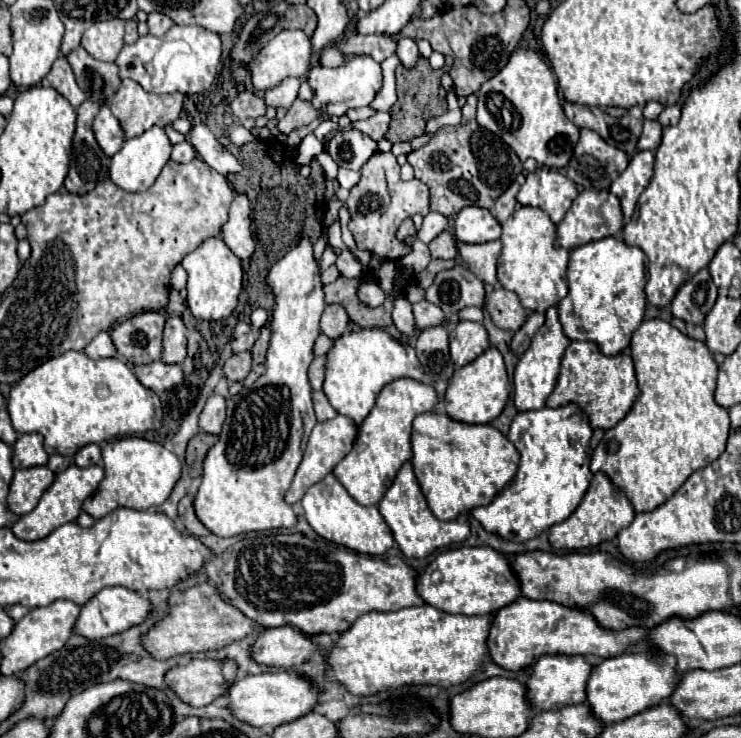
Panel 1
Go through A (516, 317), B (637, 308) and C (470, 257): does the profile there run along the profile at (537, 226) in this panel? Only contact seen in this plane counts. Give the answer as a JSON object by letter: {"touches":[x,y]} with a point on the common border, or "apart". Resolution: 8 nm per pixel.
{"A":{"touches":[516,295]},"B":{"touches":[566,280]},"C":{"touches":[497,261]}}

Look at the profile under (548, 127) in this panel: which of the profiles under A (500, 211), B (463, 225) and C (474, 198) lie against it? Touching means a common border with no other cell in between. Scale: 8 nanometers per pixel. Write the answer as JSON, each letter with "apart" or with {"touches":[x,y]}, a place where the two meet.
{"A":"apart","B":"apart","C":{"touches":[494,133]}}

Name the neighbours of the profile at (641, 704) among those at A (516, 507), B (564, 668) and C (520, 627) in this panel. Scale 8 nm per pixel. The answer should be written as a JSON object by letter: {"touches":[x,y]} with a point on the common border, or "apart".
{"A":"apart","B":{"touches":[587,681]},"C":{"touches":[611,657]}}

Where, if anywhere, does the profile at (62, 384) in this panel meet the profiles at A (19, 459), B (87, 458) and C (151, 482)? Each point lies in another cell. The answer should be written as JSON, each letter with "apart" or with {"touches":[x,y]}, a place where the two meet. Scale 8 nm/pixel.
{"A":{"touches":[40,435]},"B":{"touches":[85,445]},"C":{"touches":[122,437]}}

